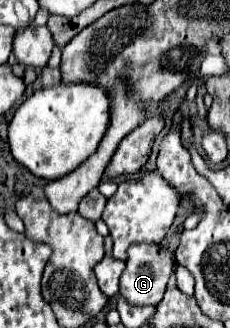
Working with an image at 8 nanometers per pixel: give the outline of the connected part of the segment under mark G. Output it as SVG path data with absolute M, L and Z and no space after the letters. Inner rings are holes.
M146 243L132 245L128 249L126 269L120 277L120 295L130 305L158 305L164 297L166 283L172 273L174 273L174 261L164 245L146 245Z

